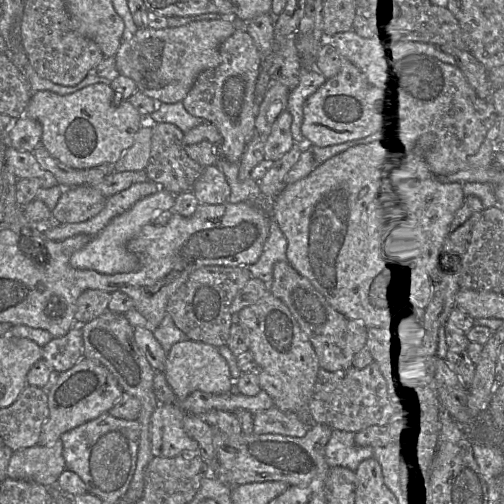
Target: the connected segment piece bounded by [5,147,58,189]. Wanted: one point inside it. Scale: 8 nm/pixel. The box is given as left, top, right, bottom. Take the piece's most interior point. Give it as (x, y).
(23, 164)

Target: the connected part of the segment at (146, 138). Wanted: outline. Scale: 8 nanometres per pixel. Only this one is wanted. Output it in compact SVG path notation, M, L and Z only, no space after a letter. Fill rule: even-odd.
M144 121L133 145L114 164L114 172L145 171L151 153L153 126Z

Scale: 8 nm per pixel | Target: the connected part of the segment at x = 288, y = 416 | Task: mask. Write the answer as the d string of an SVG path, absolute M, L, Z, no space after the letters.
M273 406L254 414L253 433L280 434L291 437L303 437L310 425L302 420L299 414L284 412Z

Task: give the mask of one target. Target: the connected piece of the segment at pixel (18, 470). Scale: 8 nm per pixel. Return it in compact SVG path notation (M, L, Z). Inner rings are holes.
M61 438L52 446L34 446L14 451L7 478L33 481L46 487L57 487L60 475L66 470Z

